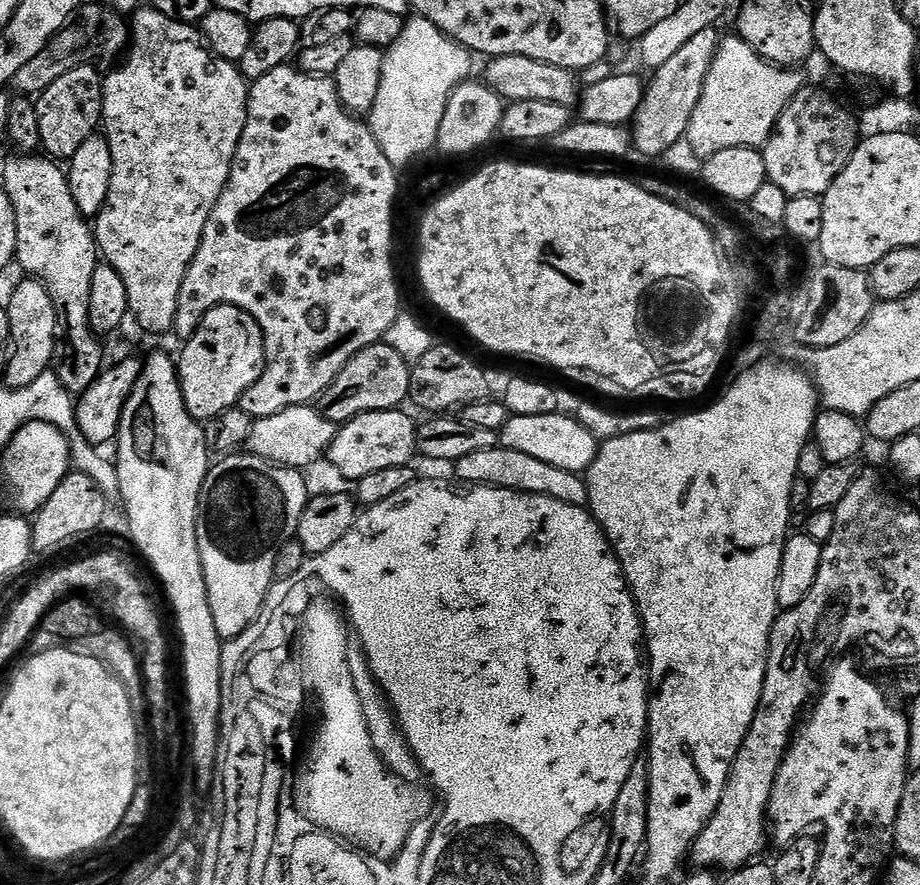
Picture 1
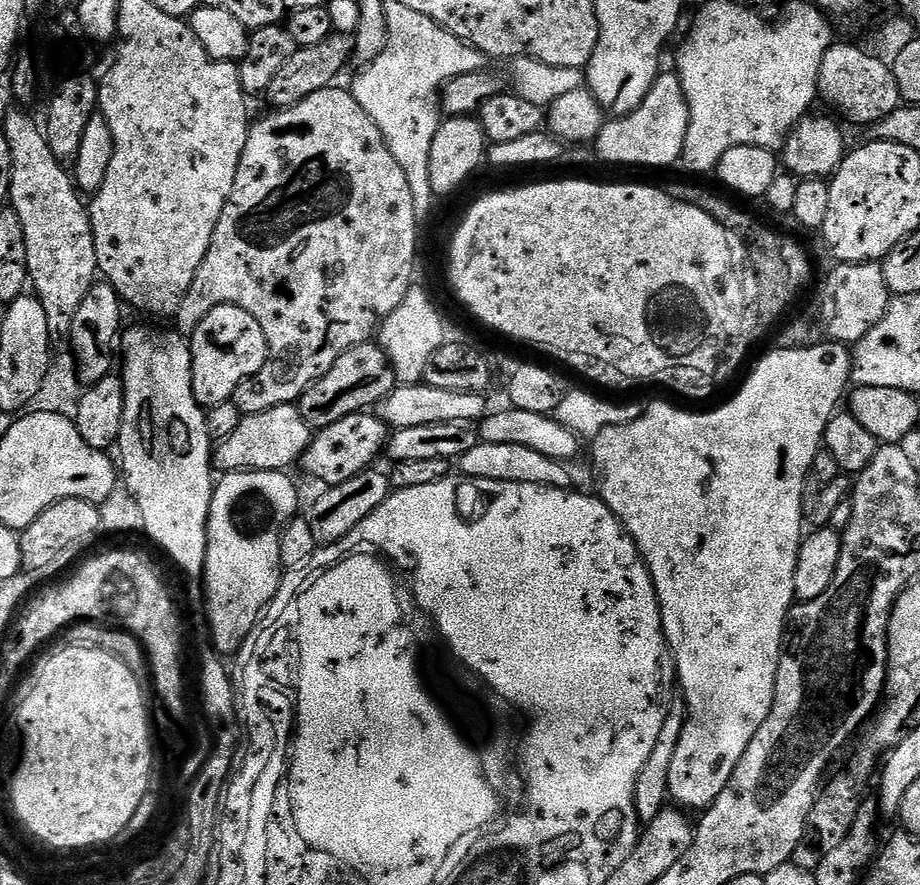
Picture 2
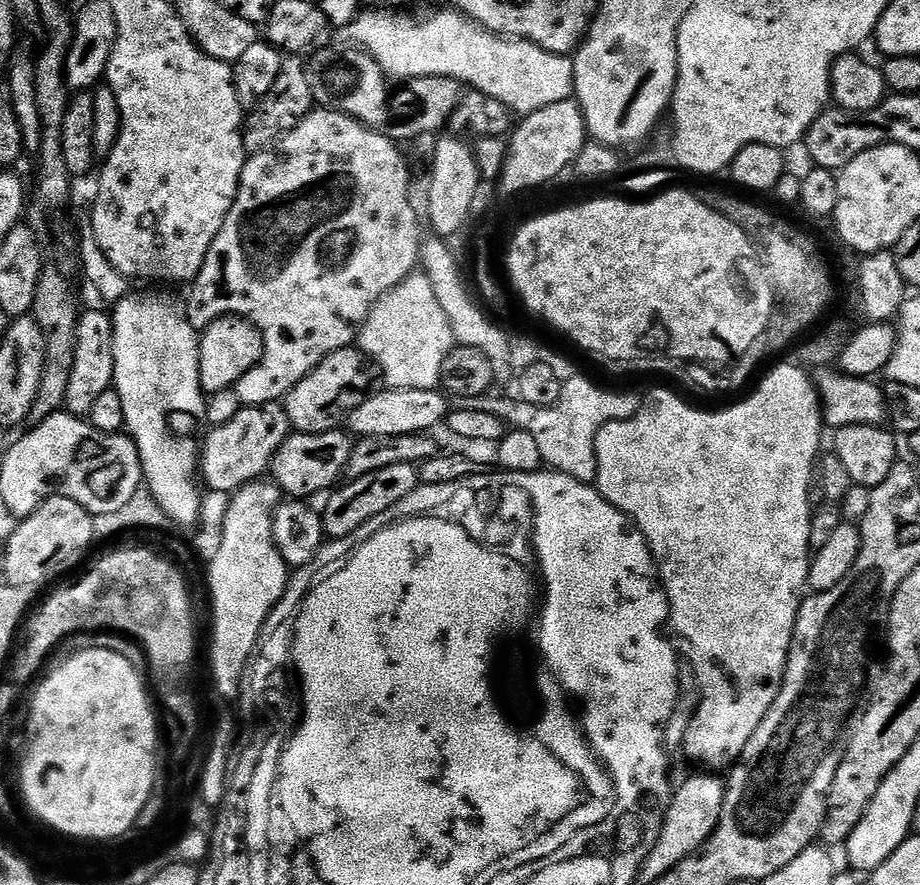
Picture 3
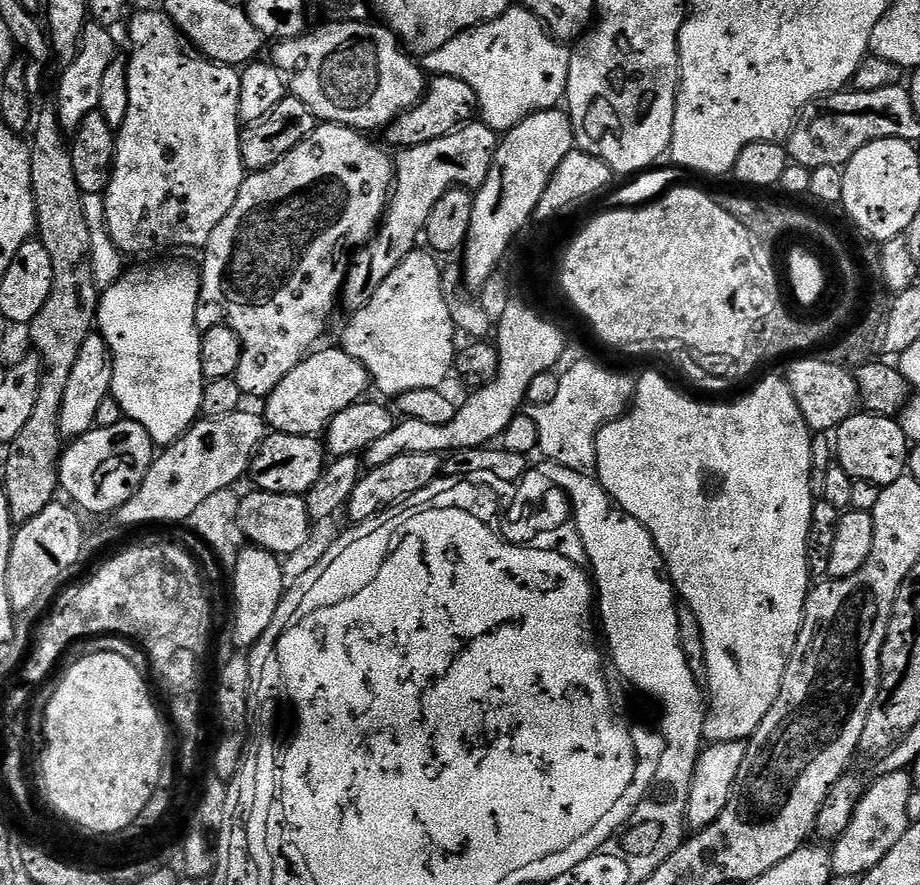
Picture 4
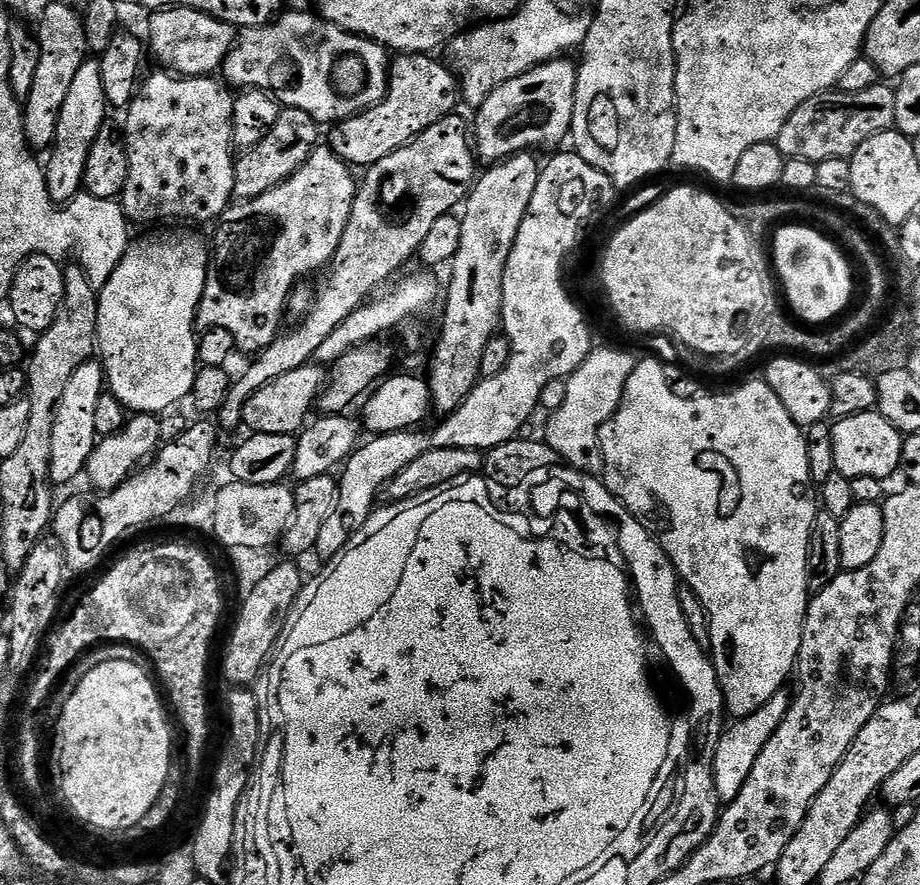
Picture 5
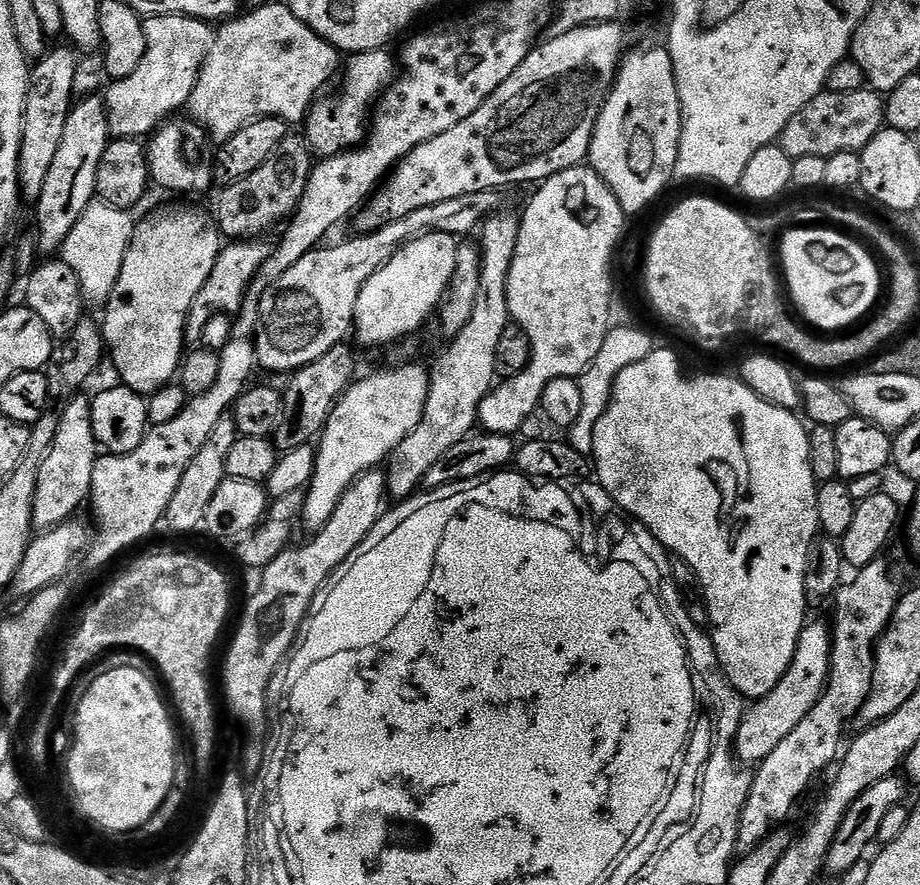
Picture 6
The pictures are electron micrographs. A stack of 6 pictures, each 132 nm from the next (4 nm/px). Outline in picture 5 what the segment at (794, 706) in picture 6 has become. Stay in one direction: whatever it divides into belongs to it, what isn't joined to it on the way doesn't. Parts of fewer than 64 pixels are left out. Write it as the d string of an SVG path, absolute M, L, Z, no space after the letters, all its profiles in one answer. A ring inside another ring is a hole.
M781 690L766 702L766 706L758 706L754 714L739 717L725 727L717 742L717 750L712 758L712 781L716 787L716 798L721 802L731 802L738 798L738 790L750 778L750 770L754 770L754 762L758 762L758 754L770 742L774 730L782 726L782 718L786 718L788 707L792 705L792 697L787 691Z

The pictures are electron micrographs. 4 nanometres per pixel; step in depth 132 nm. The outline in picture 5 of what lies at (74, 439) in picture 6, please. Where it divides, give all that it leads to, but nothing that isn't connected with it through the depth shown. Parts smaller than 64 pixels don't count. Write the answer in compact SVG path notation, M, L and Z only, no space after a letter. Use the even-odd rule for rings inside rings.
M93 358L82 362L74 374L70 374L70 382L66 386L62 398L58 398L58 406L54 414L54 435L50 441L49 481L53 485L68 484L79 476L85 475L91 455L98 443L94 417L98 406L98 398L106 394L104 365L99 359Z

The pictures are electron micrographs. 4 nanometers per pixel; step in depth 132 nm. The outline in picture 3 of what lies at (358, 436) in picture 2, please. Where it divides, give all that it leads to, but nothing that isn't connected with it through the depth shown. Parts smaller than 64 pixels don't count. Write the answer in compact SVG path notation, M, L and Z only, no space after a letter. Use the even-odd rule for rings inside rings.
M344 430L322 434L293 431L274 454L270 469L271 479L288 498L312 498L308 496L315 492L327 493L344 476L344 467L350 458L353 443L353 437Z

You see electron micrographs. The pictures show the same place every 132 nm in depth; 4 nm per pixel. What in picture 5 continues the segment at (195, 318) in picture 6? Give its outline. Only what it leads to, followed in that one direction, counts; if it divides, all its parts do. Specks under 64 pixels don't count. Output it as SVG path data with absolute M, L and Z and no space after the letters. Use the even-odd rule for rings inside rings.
M320 146L286 182L253 200L233 203L219 221L216 237L210 240L208 277L196 311L197 329L230 330L241 353L255 354L274 343L281 335L280 323L286 320L288 297L301 283L300 276L327 269L342 242L358 187L357 177L352 175L353 169L338 159L331 147Z

